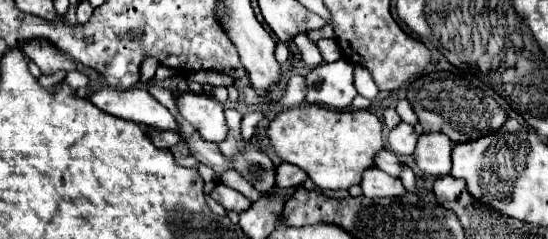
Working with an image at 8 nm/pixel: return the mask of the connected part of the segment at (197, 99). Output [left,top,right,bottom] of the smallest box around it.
[176,92,228,142]

